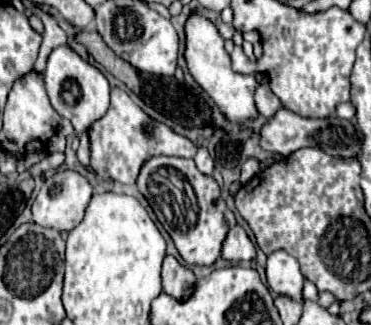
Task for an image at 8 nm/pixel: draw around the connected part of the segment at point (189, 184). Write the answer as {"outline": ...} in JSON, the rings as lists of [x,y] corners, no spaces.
{"outline":[[[153,156],[143,162],[137,176],[137,188],[147,198],[157,220],[173,238],[181,258],[187,264],[211,266],[221,256],[227,232],[235,226],[235,216],[221,198],[219,184],[213,176],[197,170],[193,160],[179,156]]]}

